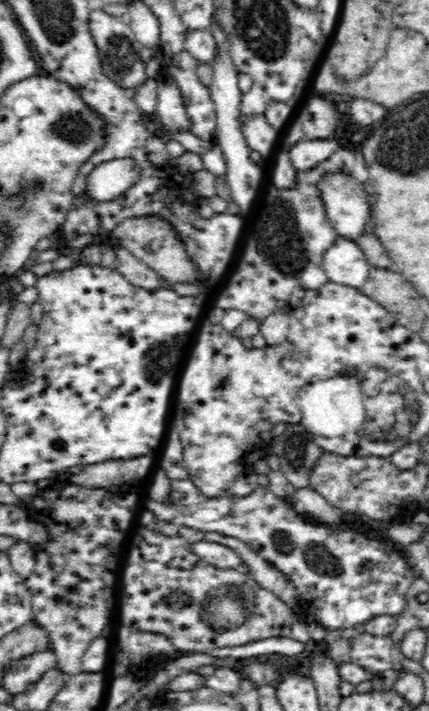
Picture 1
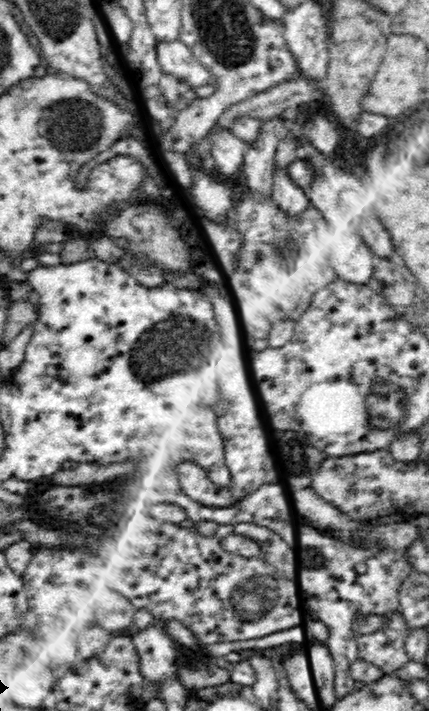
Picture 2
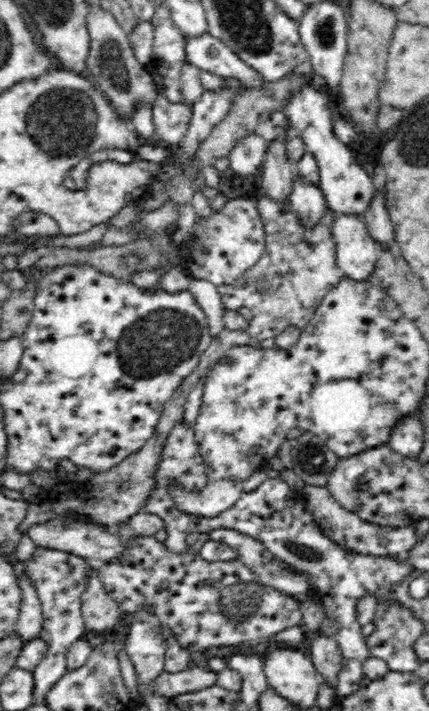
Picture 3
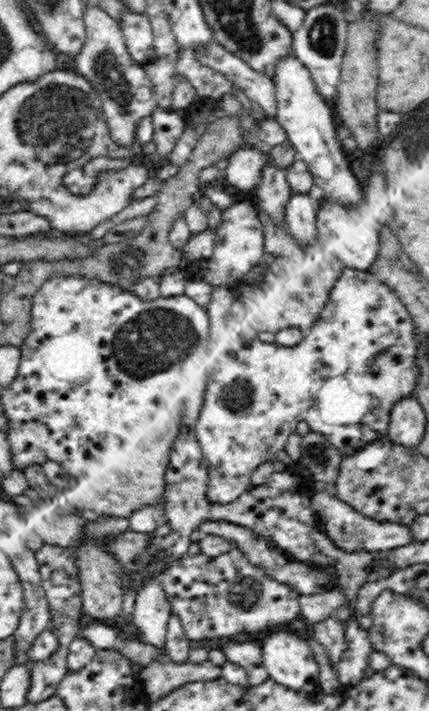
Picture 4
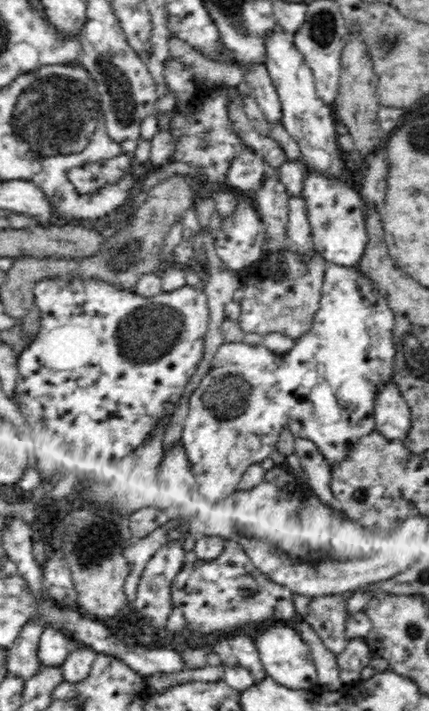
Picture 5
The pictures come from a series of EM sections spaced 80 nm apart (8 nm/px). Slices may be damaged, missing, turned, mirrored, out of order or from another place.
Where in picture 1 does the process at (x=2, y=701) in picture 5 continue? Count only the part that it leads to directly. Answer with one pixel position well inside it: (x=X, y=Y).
(x=35, y=700)

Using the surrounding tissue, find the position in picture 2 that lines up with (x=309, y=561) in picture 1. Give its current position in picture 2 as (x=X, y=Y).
(x=307, y=562)

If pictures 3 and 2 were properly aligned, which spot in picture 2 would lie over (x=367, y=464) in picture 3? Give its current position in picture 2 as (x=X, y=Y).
(x=359, y=463)

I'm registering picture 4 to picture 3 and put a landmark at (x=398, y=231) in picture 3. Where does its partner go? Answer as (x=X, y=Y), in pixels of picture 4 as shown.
(x=402, y=227)

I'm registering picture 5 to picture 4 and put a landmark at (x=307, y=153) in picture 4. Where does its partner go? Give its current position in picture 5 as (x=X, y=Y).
(x=305, y=148)

